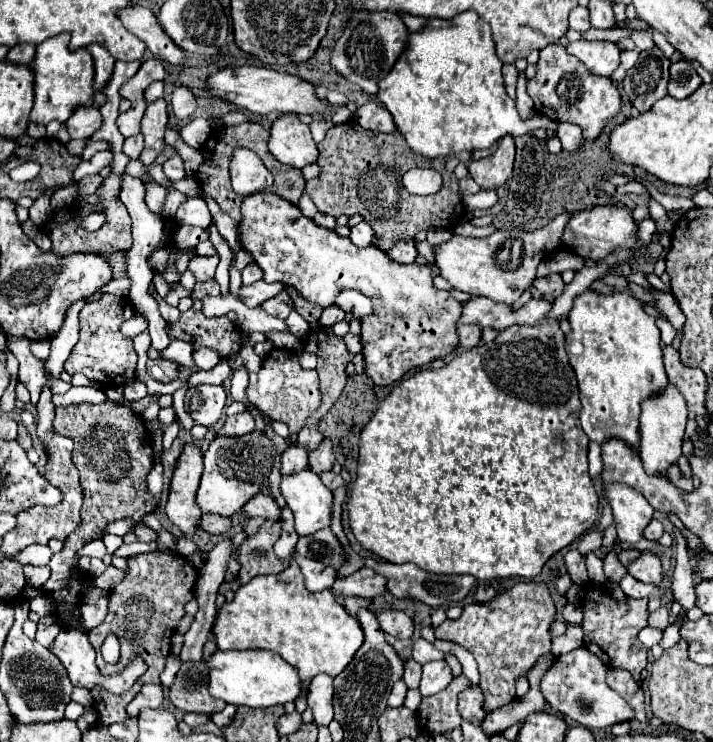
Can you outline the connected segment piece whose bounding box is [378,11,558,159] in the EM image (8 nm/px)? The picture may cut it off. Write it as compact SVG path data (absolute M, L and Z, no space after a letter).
M464 11L452 19L428 19L428 23L408 35L408 45L398 57L390 73L378 83L378 99L392 113L400 133L404 133L412 151L434 157L452 157L460 151L488 149L504 135L524 135L530 129L558 131L558 123L546 115L535 115L530 121L522 121L514 101L506 95L502 79L502 61L496 57L490 25L476 13Z

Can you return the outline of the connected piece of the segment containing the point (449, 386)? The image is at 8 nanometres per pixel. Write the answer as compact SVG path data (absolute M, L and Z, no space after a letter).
M646 217L638 221L638 243L630 249L618 249L598 261L594 267L584 267L582 271L576 273L574 281L566 285L562 295L554 300L552 309L540 321L538 325L512 325L492 341L492 343L482 343L476 349L456 353L450 363L446 363L442 369L424 369L408 379L400 381L392 393L378 405L376 413L372 419L362 427L360 431L360 443L358 443L358 471L356 471L356 481L350 489L350 501L346 503L348 507L348 519L350 519L350 529L356 537L356 541L370 553L378 555L380 559L388 563L414 563L424 571L430 573L468 573L474 575L476 579L490 581L490 579L504 579L504 577L526 577L534 579L544 563L562 547L568 547L576 537L586 533L590 527L596 525L598 521L598 495L592 485L592 479L588 475L588 437L580 429L578 421L578 411L580 411L580 397L578 397L578 383L574 369L568 363L568 355L564 349L564 333L560 331L559 321L561 314L568 314L572 309L574 297L580 291L586 291L594 281L602 279L610 267L630 261L636 251L640 251L644 245L650 243L652 233L656 231L656 223L652 217Z

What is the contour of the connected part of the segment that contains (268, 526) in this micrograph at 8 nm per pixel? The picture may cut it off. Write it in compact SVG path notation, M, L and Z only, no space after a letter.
M264 521L254 537L244 539L238 547L240 573L238 579L248 583L256 575L284 571L284 559L276 557L274 543L280 537L280 521Z

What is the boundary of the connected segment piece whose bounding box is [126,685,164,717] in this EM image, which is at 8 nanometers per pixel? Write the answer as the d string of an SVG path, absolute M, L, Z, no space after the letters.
M142 685L142 689L138 691L138 695L130 701L130 705L126 707L128 717L136 717L136 713L140 713L140 709L144 707L160 707L164 701L164 693L160 685Z

